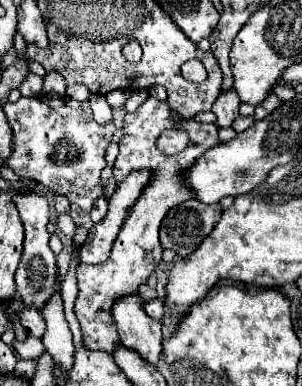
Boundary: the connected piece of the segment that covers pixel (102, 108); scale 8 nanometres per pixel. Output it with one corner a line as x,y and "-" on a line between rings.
91,95
91,97
89,97
89,105
91,105
91,111
93,111
95,123
107,125
107,123
113,121
113,117
111,117
111,107
107,105
107,101
103,101
103,97

